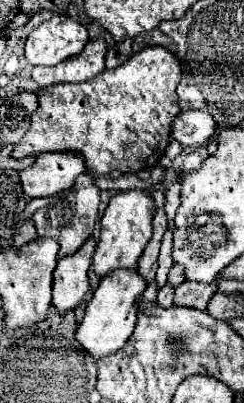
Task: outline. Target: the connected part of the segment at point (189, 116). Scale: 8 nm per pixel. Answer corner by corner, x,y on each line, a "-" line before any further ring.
186,109
172,123
172,139
176,139
182,147
198,147
210,141
216,133
218,125
214,117
200,109

